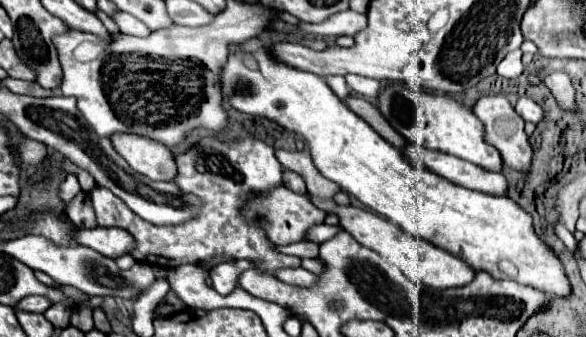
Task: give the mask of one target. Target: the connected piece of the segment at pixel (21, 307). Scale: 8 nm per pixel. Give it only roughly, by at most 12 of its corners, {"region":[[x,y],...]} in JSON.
{"region":[[25,297],[17,303],[17,311],[45,313],[49,299]]}

